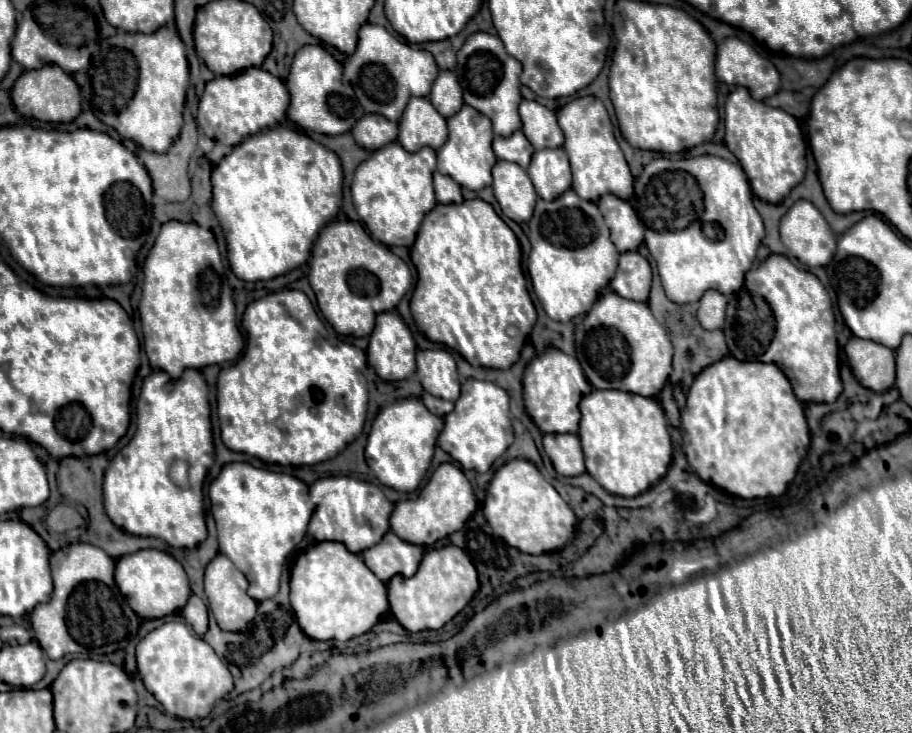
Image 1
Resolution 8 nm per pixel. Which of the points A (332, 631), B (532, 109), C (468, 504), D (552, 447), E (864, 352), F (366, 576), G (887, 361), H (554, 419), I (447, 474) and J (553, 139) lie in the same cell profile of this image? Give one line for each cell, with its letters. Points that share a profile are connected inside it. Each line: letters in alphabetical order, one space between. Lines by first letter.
A F
B J
C I
D
E G
H

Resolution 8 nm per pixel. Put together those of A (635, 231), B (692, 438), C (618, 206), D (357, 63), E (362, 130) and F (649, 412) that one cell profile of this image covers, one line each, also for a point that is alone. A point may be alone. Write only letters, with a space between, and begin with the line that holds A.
A C
B
D
E
F

